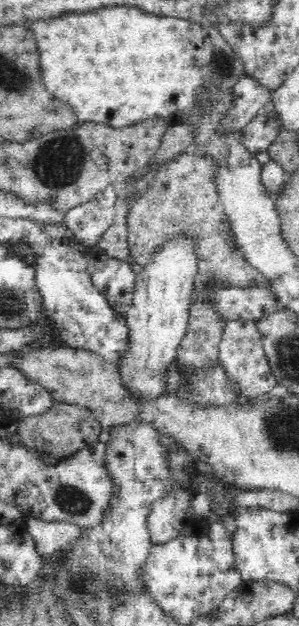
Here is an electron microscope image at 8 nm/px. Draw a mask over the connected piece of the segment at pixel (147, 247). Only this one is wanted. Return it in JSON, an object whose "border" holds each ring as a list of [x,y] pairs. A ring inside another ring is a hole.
{"border":[[[188,152],[181,153],[178,157],[167,160],[153,175],[152,181],[145,190],[138,193],[134,204],[127,215],[127,242],[131,257],[143,267],[149,264],[150,256],[164,242],[171,240],[179,230],[195,234],[201,238],[199,256],[200,282],[204,282],[206,273],[214,273],[214,277],[221,278],[230,287],[234,286],[269,286],[245,257],[239,258],[232,247],[224,243],[223,218],[224,208],[219,204],[219,194],[214,184],[214,166],[210,159],[198,157]]]}

